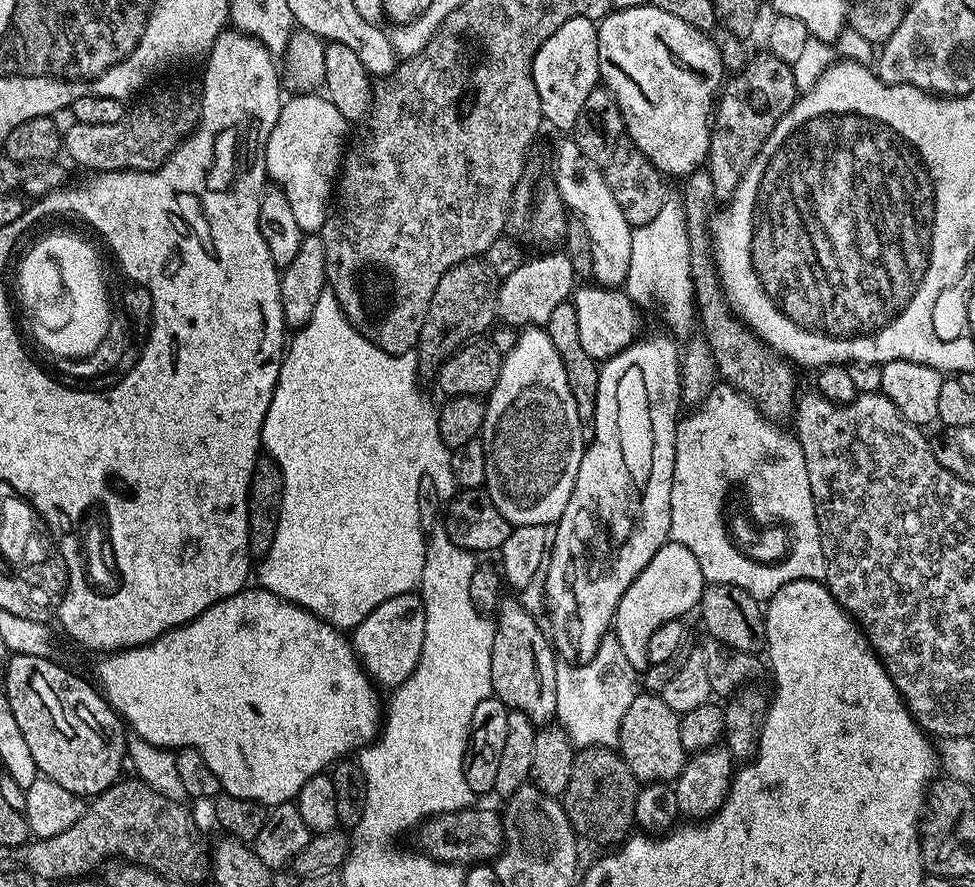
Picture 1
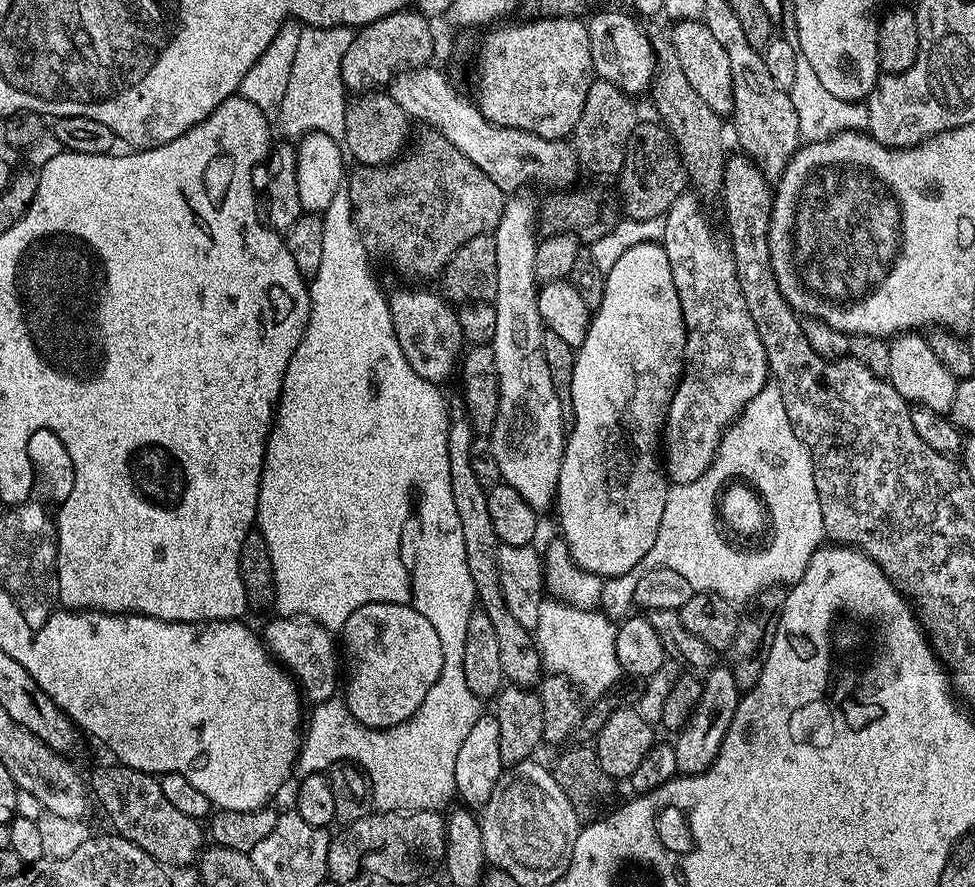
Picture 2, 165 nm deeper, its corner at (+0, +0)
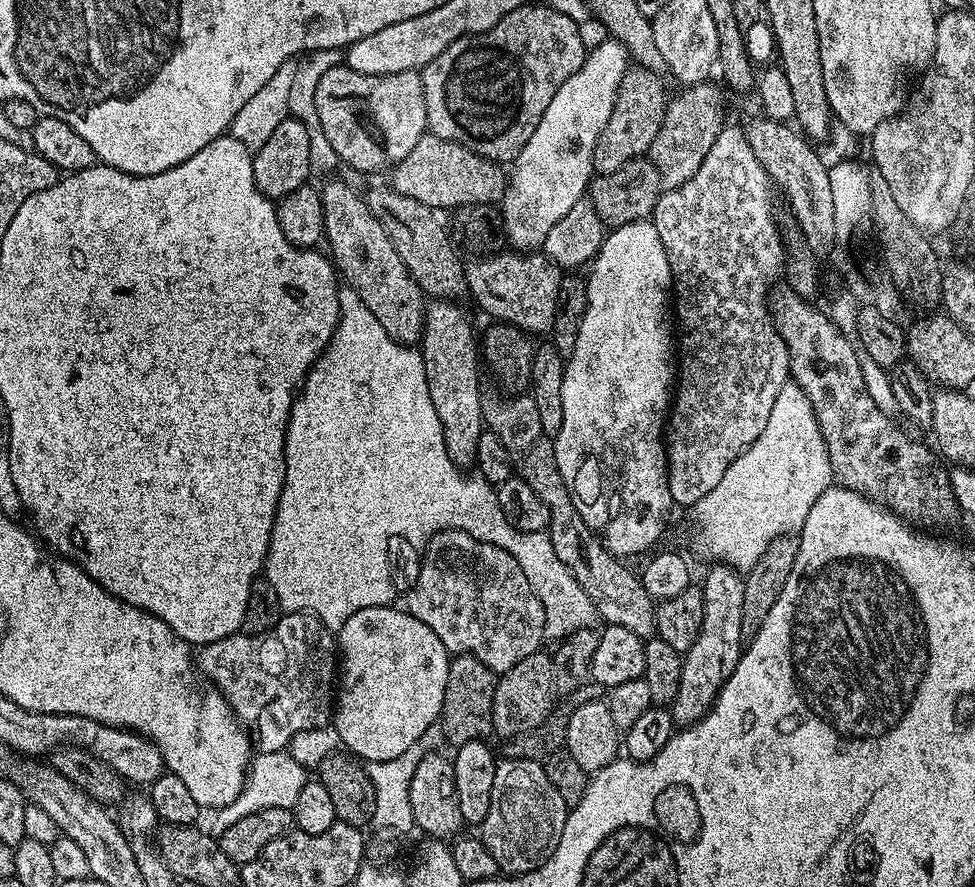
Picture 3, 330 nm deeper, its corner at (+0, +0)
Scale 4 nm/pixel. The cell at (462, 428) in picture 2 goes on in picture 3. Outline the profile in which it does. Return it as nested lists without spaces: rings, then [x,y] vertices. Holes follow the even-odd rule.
[[[433,299],[431,303],[425,307],[424,310],[424,331],[420,334],[418,341],[418,350],[424,359],[426,366],[426,386],[430,386],[430,402],[434,402],[434,411],[438,413],[438,422],[442,422],[442,434],[446,442],[446,450],[450,454],[450,458],[456,463],[457,468],[461,470],[468,470],[476,463],[476,451],[478,450],[478,438],[486,430],[484,423],[484,415],[482,414],[482,387],[480,388],[480,368],[482,372],[482,356],[478,351],[478,332],[472,329],[472,324],[468,321],[468,316],[459,308],[459,303],[450,300]]]

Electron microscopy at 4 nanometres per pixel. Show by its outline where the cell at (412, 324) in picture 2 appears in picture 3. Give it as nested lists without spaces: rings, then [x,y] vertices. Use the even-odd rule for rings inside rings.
[[[334,179],[323,181],[320,197],[324,207],[324,240],[339,279],[356,289],[358,298],[366,302],[370,314],[378,318],[382,330],[394,342],[415,345],[424,331],[425,297],[402,258],[398,258],[398,250],[394,250],[394,242],[390,242],[382,222],[370,214],[367,199],[361,193],[359,196],[346,181]]]

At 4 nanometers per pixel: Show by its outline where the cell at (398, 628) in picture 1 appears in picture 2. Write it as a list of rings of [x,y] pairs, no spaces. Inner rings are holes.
[[[411,603],[407,604],[367,604],[358,610],[354,610],[354,614],[350,614],[350,618],[346,618],[342,629],[342,637],[344,636],[344,644],[342,640],[342,656],[348,659],[348,685],[343,685],[342,699],[348,705],[350,714],[354,714],[354,718],[358,722],[362,722],[368,728],[393,728],[402,722],[406,722],[418,710],[418,706],[422,706],[422,698],[426,698],[426,694],[430,691],[430,686],[434,686],[434,682],[438,682],[438,678],[442,674],[442,662],[444,655],[442,654],[442,642],[438,642],[438,633],[434,631],[434,626],[430,626],[430,622],[426,622],[426,618],[422,618],[422,614],[418,614],[418,610],[413,608]]]

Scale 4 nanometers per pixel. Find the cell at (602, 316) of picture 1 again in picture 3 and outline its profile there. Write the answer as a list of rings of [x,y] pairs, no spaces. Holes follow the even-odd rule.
[[[516,250],[497,251],[484,254],[466,268],[468,292],[476,304],[492,316],[493,321],[513,324],[529,334],[547,333],[555,322],[556,308],[559,307],[559,282],[561,269],[557,268],[543,254],[521,254]]]

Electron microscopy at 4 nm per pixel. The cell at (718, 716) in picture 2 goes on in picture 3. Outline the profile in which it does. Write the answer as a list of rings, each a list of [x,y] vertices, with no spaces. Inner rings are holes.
[[[713,563],[704,576],[704,605],[702,606],[702,630],[694,638],[694,646],[683,653],[682,682],[678,682],[678,694],[670,705],[673,725],[697,724],[703,716],[712,711],[722,686],[734,674],[740,661],[746,633],[742,626],[742,598],[744,597],[744,576],[727,564]]]

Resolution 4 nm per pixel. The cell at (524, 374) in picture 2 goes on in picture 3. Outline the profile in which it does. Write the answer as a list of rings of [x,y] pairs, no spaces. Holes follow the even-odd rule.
[[[605,38],[597,48],[585,55],[582,66],[550,98],[550,106],[546,106],[546,114],[542,114],[542,122],[538,122],[538,130],[530,134],[530,142],[522,146],[510,168],[508,189],[504,192],[502,211],[504,214],[504,234],[507,243],[516,250],[540,250],[546,242],[546,234],[570,211],[574,202],[585,199],[589,184],[594,177],[594,146],[606,126],[610,122],[610,110],[614,110],[614,102],[618,94],[618,86],[622,76],[630,67],[630,57],[624,45],[618,40]]]

